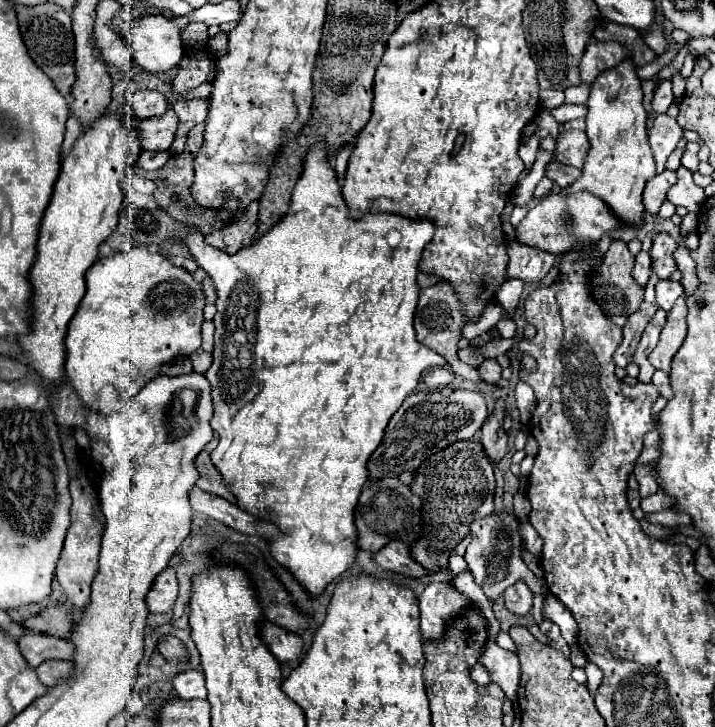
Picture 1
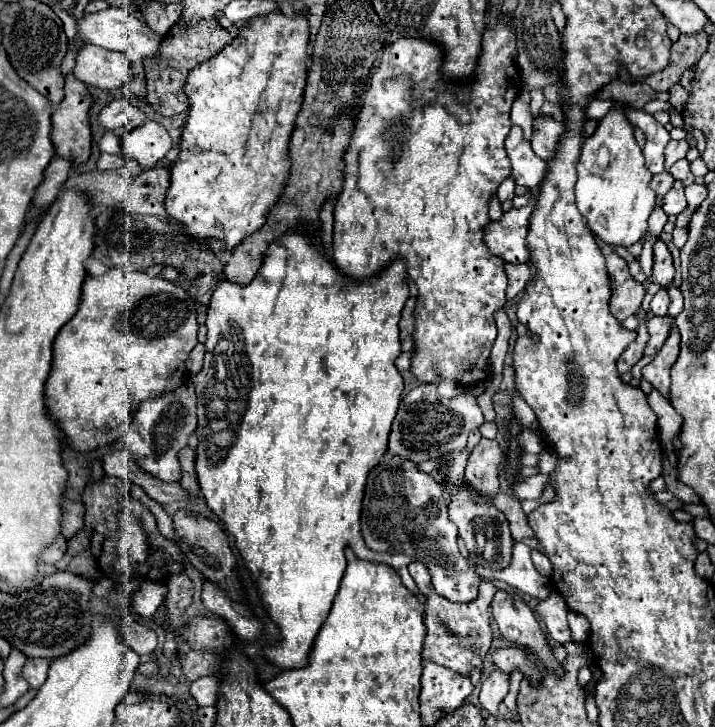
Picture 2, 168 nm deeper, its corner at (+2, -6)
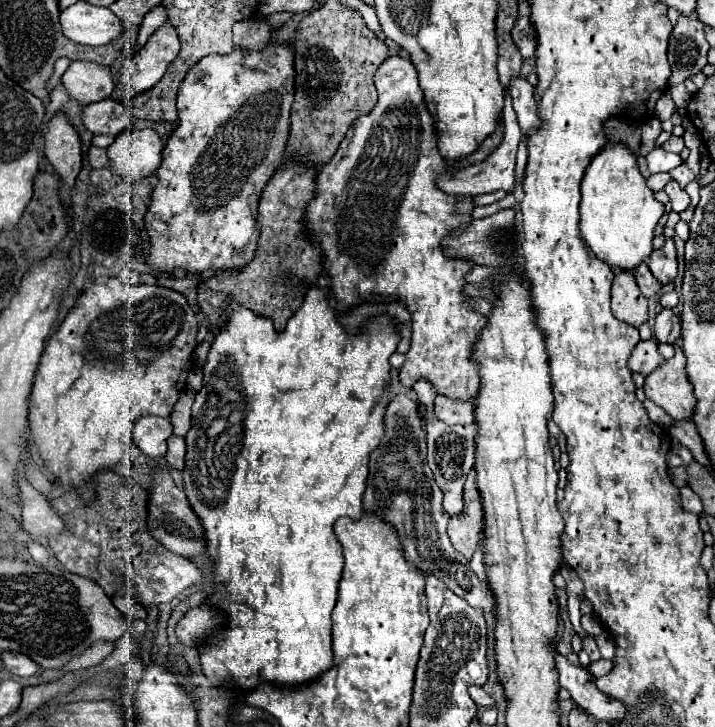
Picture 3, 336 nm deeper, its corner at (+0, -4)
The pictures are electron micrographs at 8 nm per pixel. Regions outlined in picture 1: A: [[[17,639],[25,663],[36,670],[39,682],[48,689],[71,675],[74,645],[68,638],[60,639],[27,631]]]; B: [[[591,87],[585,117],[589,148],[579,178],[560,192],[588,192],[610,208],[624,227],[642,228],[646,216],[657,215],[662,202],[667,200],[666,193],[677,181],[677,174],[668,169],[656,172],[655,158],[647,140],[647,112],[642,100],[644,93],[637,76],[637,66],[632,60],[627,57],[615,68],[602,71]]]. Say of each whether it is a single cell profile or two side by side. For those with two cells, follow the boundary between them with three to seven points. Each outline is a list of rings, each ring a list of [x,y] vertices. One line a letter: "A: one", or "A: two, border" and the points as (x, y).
A: two, border (70, 660), (44, 659), (34, 668)
B: two, border (657, 173), (650, 177), (643, 187), (642, 202), (646, 215)

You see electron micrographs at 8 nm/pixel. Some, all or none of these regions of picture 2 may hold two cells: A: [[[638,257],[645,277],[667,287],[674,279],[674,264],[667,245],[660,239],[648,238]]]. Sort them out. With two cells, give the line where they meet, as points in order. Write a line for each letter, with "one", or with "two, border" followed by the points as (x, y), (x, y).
A: two, border (654, 239), (652, 243), (651, 279)

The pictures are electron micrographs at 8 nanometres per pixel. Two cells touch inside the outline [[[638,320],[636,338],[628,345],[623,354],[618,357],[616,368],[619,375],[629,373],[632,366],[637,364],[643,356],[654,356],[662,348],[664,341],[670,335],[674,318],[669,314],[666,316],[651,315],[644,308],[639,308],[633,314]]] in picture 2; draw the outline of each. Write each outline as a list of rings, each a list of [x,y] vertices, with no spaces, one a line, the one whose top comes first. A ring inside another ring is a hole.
[[[639,308],[639,310],[633,315],[636,320],[638,320],[638,328],[635,330],[636,338],[625,348],[623,354],[618,357],[616,368],[619,375],[630,372],[632,366],[637,364],[637,362],[643,357],[644,348],[648,343],[649,335],[646,321],[649,319],[651,311],[646,312],[644,308]]]
[[[666,314],[666,316],[650,315],[646,321],[649,337],[643,356],[654,356],[657,354],[658,350],[662,348],[664,341],[668,339],[672,325],[674,325],[674,318],[669,314]]]

